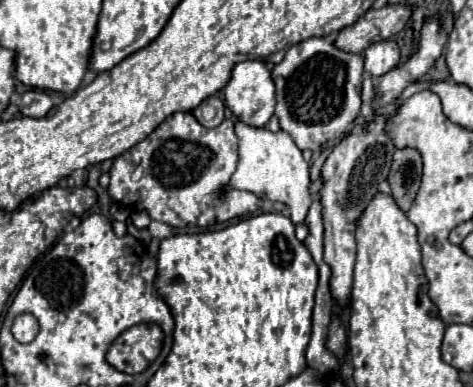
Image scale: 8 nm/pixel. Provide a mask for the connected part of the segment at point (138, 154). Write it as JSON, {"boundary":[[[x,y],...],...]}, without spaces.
{"boundary":[[[176,112],[150,136],[114,160],[108,194],[124,206],[128,206],[130,200],[130,208],[146,210],[152,220],[166,222],[174,228],[188,224],[206,228],[252,214],[260,208],[260,198],[250,192],[222,192],[222,186],[228,184],[236,164],[238,138],[232,120],[224,120],[216,128],[204,128],[192,112]]]}

